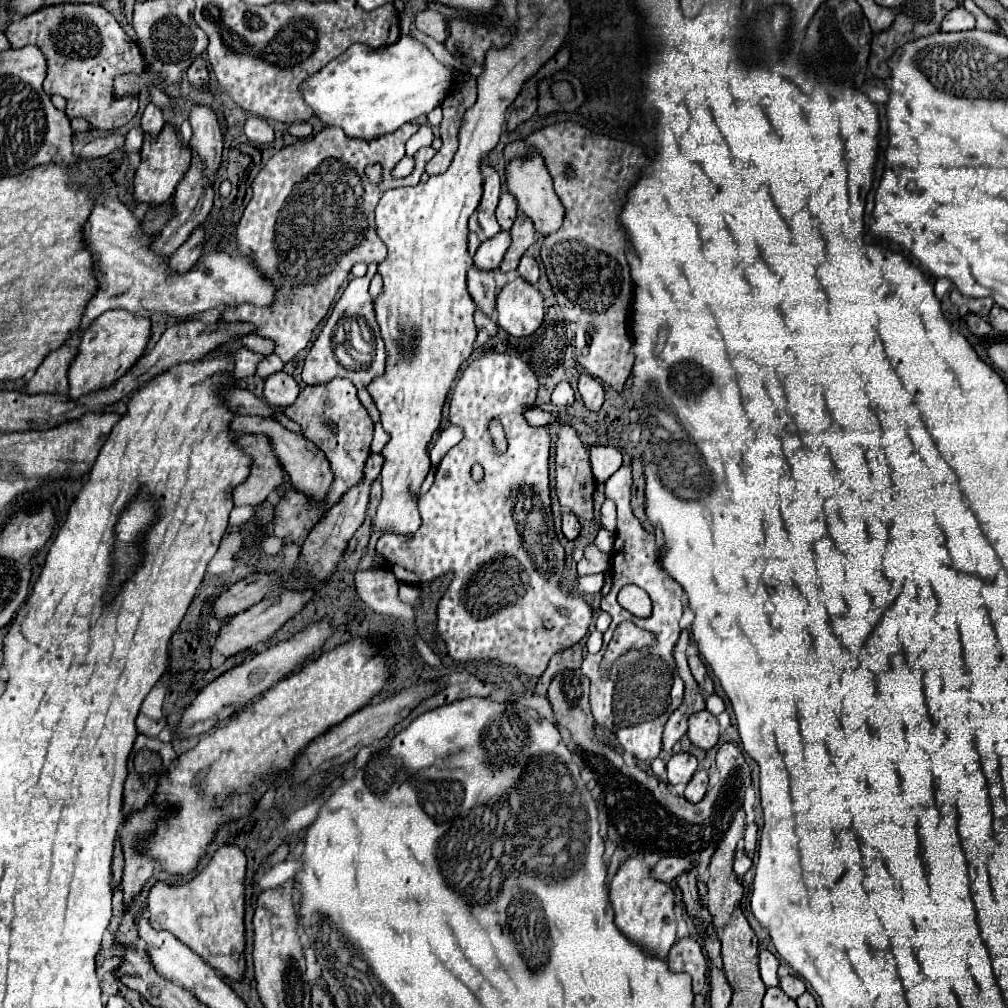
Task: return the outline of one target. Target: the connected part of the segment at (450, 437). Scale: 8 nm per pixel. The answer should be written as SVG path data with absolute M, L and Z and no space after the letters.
M456 426L444 428L444 430L440 432L440 436L438 436L438 440L434 442L432 450L430 450L430 460L432 460L432 464L438 466L440 460L444 458L444 454L446 454L450 448L454 448L460 440L462 440L462 430L460 430L460 428L456 428Z

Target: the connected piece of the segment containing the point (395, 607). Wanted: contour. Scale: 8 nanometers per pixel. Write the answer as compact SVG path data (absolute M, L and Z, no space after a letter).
M386 566L356 572L354 586L356 586L356 592L362 598L362 602L366 602L378 614L414 622L414 608L400 602L398 580Z

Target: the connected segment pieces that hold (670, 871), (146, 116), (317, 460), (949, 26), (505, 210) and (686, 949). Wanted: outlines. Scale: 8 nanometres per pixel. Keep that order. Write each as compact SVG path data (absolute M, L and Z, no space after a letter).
M666 856L666 858L658 860L652 866L652 878L660 880L660 882L672 882L678 874L682 874L684 870L690 870L690 868L694 868L694 864L688 862L688 860L684 860L684 858Z
M148 104L146 110L144 110L144 114L142 114L140 128L142 128L142 132L144 132L146 136L150 136L150 138L154 138L156 134L160 134L162 128L164 128L164 118L162 118L160 108L156 108L154 104Z
M234 416L230 422L230 430L238 432L238 434L264 434L264 436L268 436L268 440L276 452L276 458L280 460L282 468L290 476L292 486L300 492L310 494L314 500L322 500L326 496L326 492L332 484L332 472L330 472L328 460L322 454L322 450L314 442L304 438L300 432L290 432L282 424L278 424L276 420L264 420L258 416Z
M958 6L952 12L948 12L940 22L940 32L962 32L972 28L974 28L974 16L968 14L964 6Z
M504 192L500 196L500 204L496 208L496 218L498 218L498 224L502 226L502 230L510 230L514 220L516 220L516 200L510 192Z
M686 936L676 940L672 946L666 964L672 972L686 972L692 976L692 992L700 994L706 984L706 956L696 938Z

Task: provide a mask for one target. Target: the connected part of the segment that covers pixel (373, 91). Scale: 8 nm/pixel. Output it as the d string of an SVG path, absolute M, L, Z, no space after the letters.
M400 36L398 42L382 48L352 44L320 72L308 76L300 94L320 124L338 126L348 138L374 140L434 110L446 98L450 84L452 72L424 44L412 36Z

